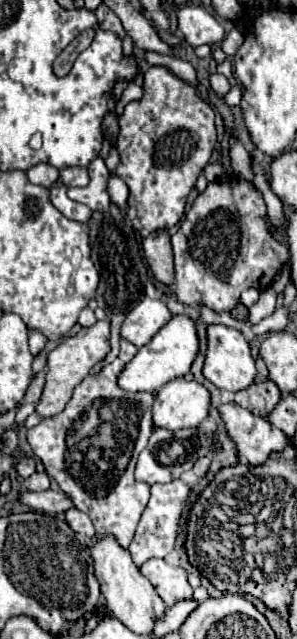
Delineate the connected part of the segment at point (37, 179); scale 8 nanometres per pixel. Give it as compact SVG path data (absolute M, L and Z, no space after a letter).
M38 163L34 167L30 167L26 171L28 179L32 183L38 183L38 185L44 185L44 187L52 187L52 183L58 179L58 169L56 167L50 167L48 163Z

